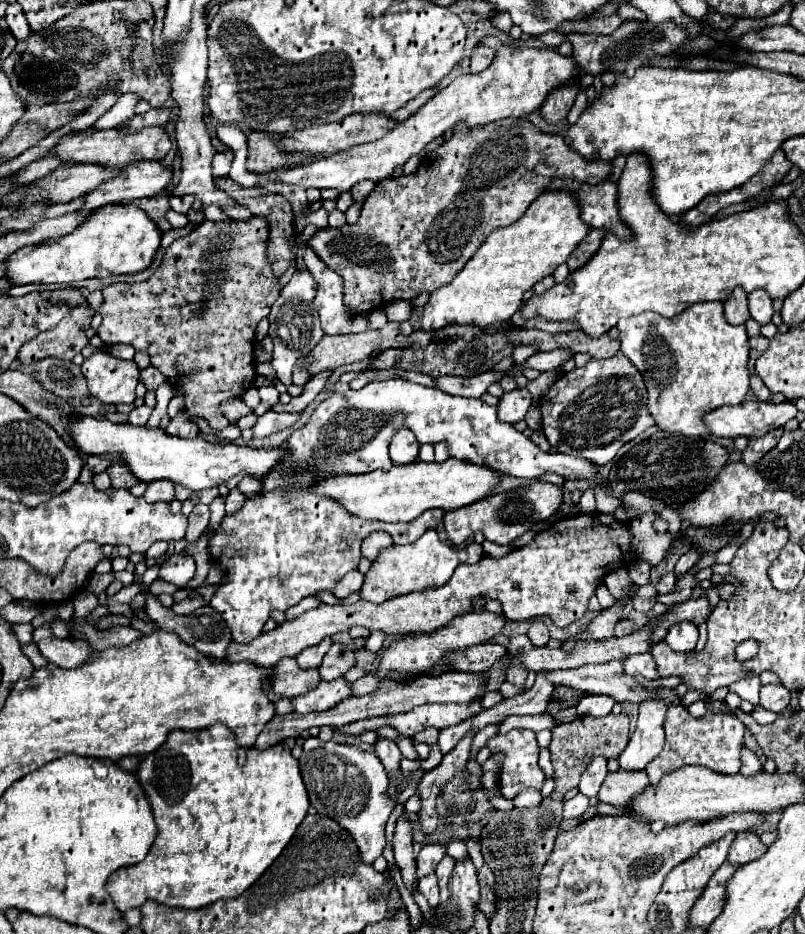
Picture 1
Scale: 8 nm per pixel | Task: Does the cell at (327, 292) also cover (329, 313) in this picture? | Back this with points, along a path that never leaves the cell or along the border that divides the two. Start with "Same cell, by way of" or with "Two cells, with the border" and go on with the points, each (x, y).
Same cell, by way of (329, 303)

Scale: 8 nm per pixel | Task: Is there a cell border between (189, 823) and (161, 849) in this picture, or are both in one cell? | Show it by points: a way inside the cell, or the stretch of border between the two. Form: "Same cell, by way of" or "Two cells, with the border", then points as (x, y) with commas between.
Same cell, by way of (180, 837)

